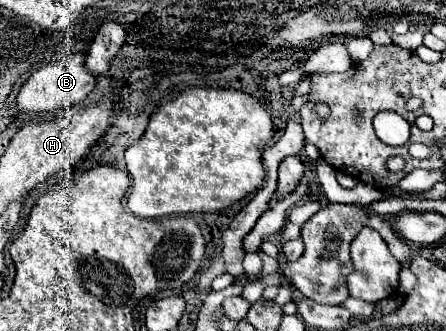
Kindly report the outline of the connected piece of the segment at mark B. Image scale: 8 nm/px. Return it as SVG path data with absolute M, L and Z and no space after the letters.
M72 53L56 63L44 65L38 71L34 71L32 77L22 85L16 103L18 103L20 111L34 113L34 115L50 113L50 111L58 111L58 109L72 109L72 107L80 105L92 93L94 85L96 85L96 79L86 71L84 55Z

